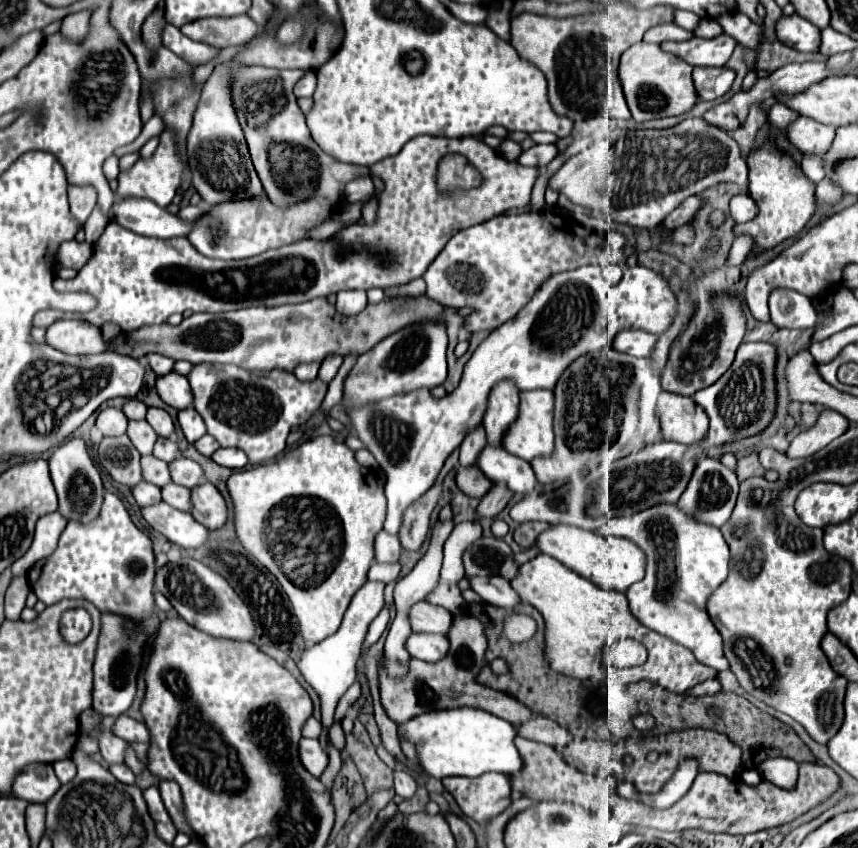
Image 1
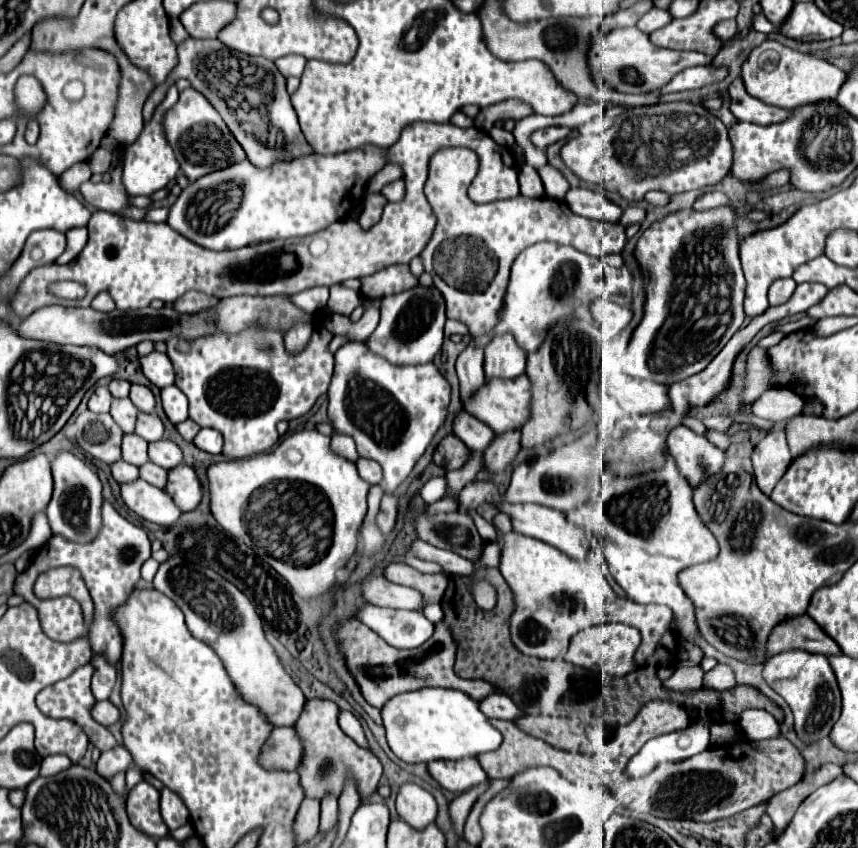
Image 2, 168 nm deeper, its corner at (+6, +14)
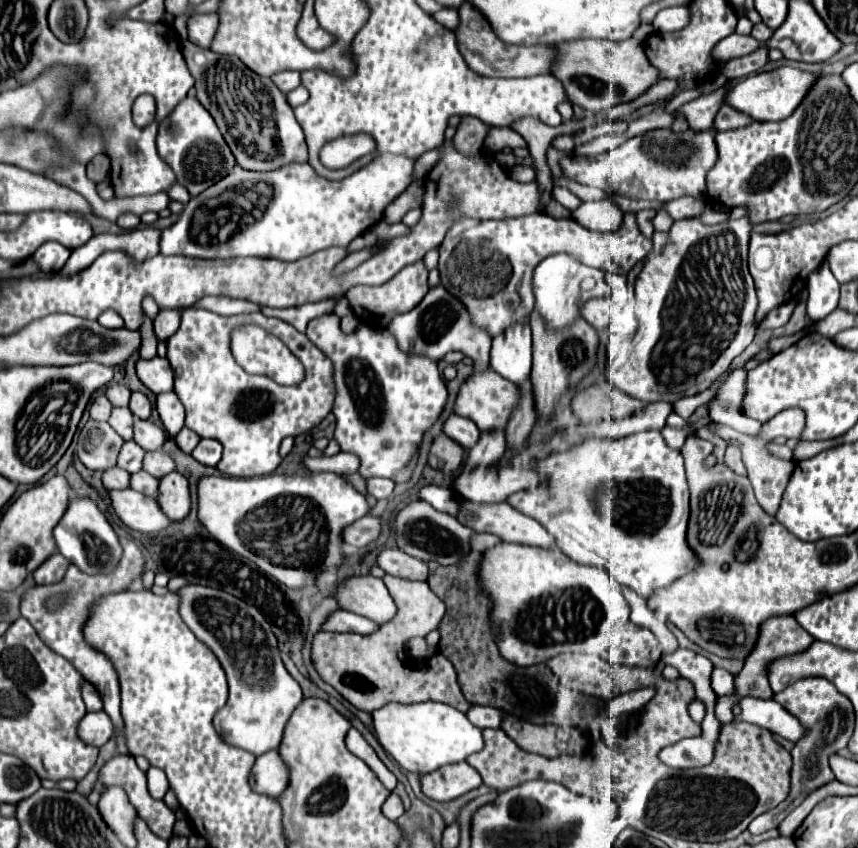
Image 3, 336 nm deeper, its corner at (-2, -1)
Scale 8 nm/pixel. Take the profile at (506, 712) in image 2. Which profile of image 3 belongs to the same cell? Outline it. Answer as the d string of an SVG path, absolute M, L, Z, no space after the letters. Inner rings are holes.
M472 705L466 715L468 715L468 719L470 719L476 727L480 727L480 729L486 729L486 727L496 729L496 727L500 727L500 723L502 723L502 711L498 711L496 707Z

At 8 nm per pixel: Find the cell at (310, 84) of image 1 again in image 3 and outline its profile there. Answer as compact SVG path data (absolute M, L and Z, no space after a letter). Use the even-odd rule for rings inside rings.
M280 71L280 73L272 75L270 79L274 81L274 85L282 93L290 93L292 89L296 89L300 85L300 73L298 71Z

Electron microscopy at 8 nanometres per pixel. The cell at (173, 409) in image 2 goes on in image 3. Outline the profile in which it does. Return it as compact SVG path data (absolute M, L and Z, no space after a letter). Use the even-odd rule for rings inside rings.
M172 391L160 393L156 399L156 409L158 409L164 429L172 437L178 435L178 431L184 427L184 407L182 407L180 399L176 397L176 393L172 393Z

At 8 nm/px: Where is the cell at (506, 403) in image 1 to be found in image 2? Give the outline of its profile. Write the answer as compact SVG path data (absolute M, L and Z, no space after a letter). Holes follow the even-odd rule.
M500 336L500 340L492 340L488 350L484 350L484 372L486 378L516 378L526 370L526 356L516 348L516 340L512 336Z

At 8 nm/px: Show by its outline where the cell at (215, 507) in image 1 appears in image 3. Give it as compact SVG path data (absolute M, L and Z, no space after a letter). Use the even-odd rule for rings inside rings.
M178 471L164 475L160 479L156 501L170 521L182 521L190 511L190 489L186 477Z

